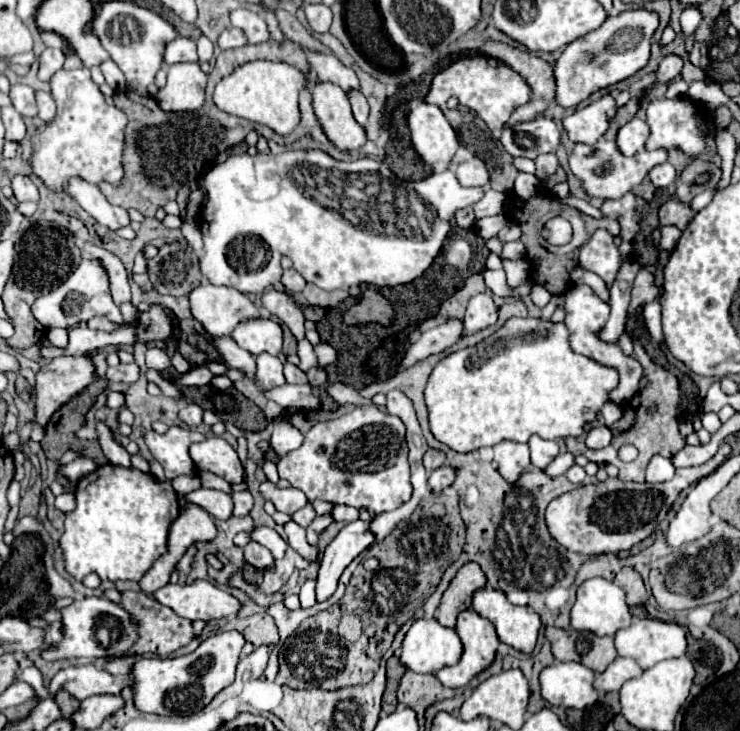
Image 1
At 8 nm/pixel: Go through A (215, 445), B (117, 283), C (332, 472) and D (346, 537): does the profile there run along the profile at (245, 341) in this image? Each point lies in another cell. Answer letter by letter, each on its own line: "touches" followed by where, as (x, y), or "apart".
A: apart
B: apart
C: apart
D: apart

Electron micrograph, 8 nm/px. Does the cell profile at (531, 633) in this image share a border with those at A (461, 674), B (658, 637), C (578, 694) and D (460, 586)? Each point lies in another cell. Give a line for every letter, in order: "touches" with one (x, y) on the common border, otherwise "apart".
A: touches (488, 621)
B: apart
C: apart
D: touches (474, 594)

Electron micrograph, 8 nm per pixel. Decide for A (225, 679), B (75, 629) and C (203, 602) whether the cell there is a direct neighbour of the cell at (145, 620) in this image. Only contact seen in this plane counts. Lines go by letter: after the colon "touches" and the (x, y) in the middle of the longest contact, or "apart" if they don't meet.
A: touches (155, 655)
B: touches (137, 624)
C: touches (171, 609)

